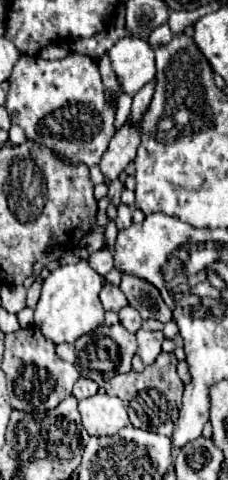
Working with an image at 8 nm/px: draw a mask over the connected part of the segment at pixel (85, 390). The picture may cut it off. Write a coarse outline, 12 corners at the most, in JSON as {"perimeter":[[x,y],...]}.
{"perimeter":[[80,379],[74,387],[76,399],[90,397],[98,385],[90,379]]}

